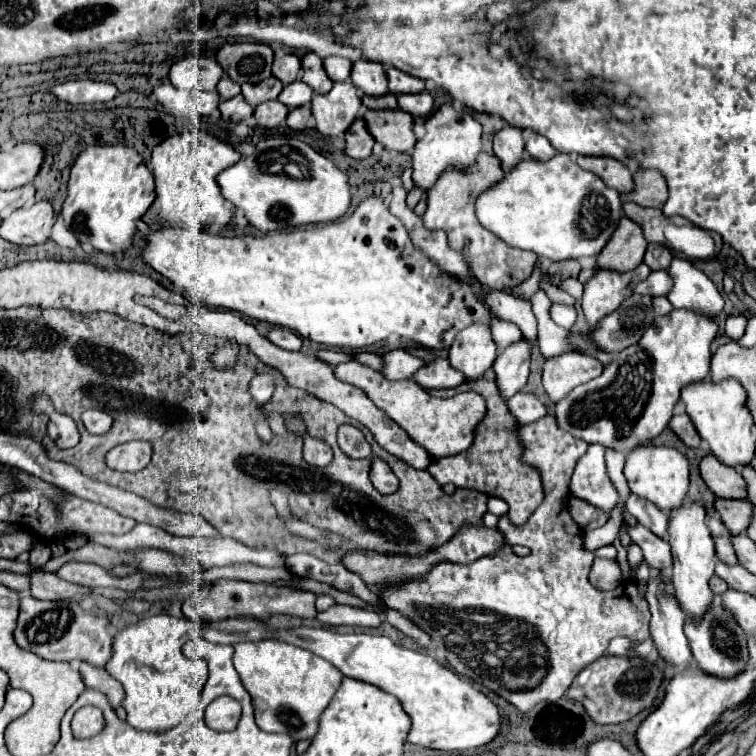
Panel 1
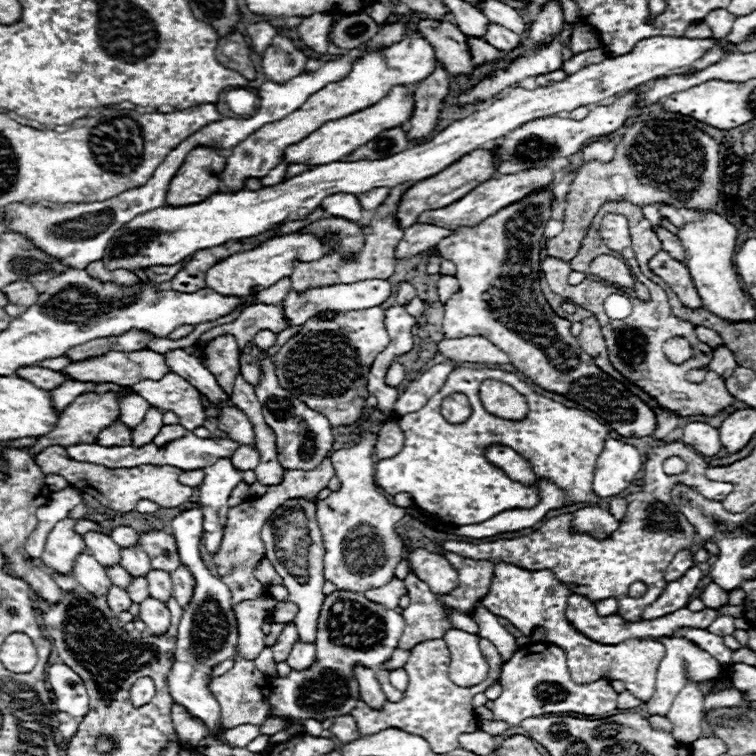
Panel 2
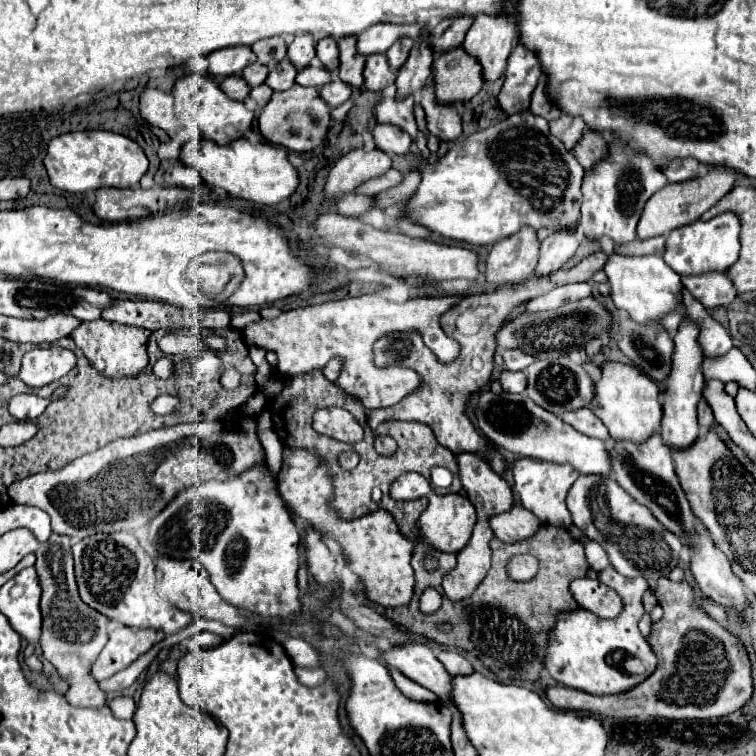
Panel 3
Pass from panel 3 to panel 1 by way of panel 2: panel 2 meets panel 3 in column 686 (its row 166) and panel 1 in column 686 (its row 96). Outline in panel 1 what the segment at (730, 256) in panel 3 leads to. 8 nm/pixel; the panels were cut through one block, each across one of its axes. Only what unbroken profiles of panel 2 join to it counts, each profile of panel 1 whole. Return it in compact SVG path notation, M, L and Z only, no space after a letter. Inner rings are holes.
M674 308L666 316L656 316L636 346L628 346L598 378L576 386L556 402L558 428L588 444L602 444L624 454L650 442L668 426L680 388L710 374L710 344L716 334L718 322L694 310Z

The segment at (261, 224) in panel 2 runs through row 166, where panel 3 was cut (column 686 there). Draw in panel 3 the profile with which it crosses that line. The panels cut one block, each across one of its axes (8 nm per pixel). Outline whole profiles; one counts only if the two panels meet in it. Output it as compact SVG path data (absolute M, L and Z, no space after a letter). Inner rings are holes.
M686 316L682 318L674 336L672 376L668 376L668 384L664 388L664 402L662 402L662 440L670 448L686 448L700 434L700 428L696 422L696 404L702 398L702 388L706 384L706 378L702 374L704 352L698 344L698 334L700 334L700 324Z

